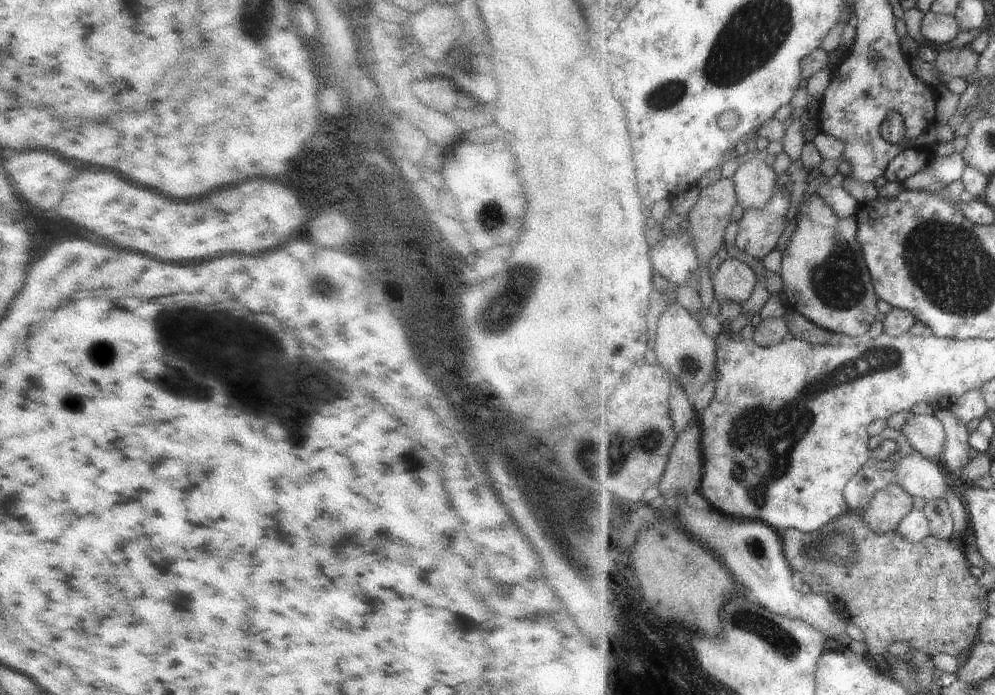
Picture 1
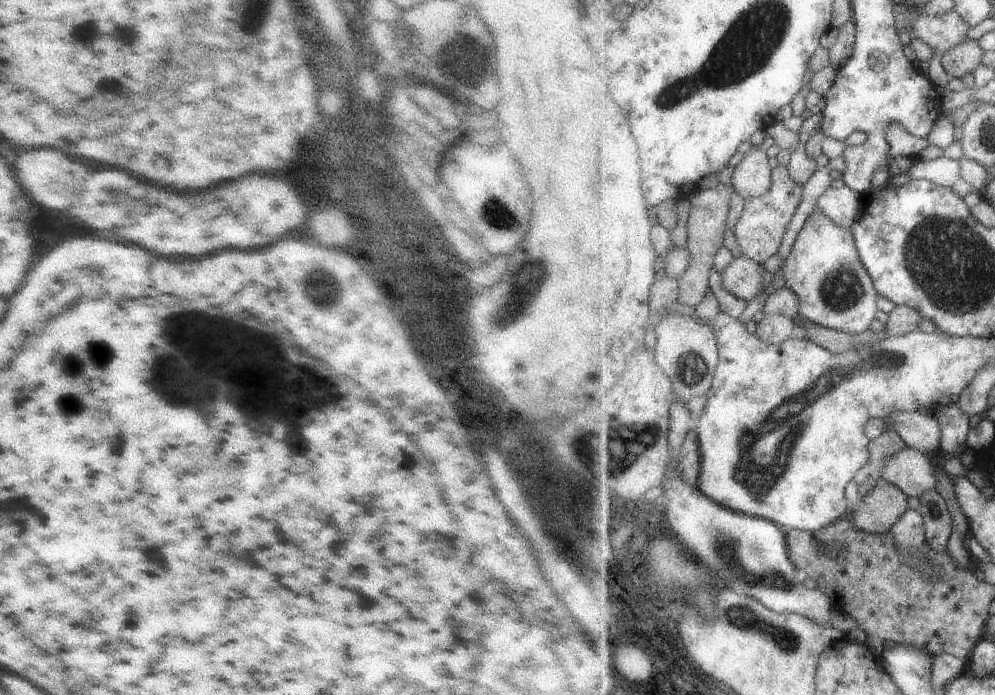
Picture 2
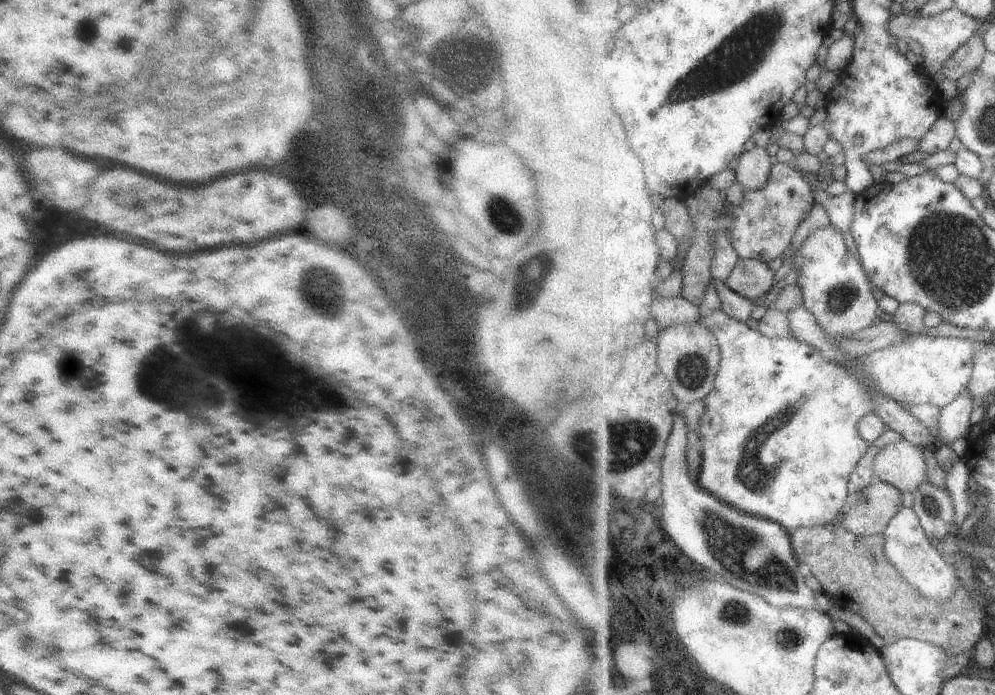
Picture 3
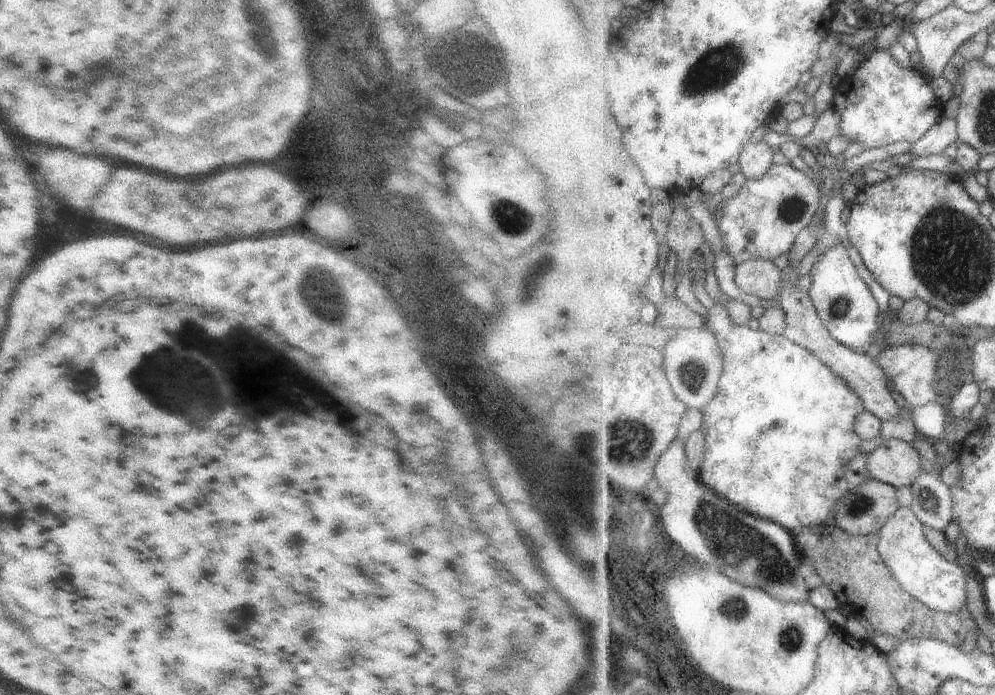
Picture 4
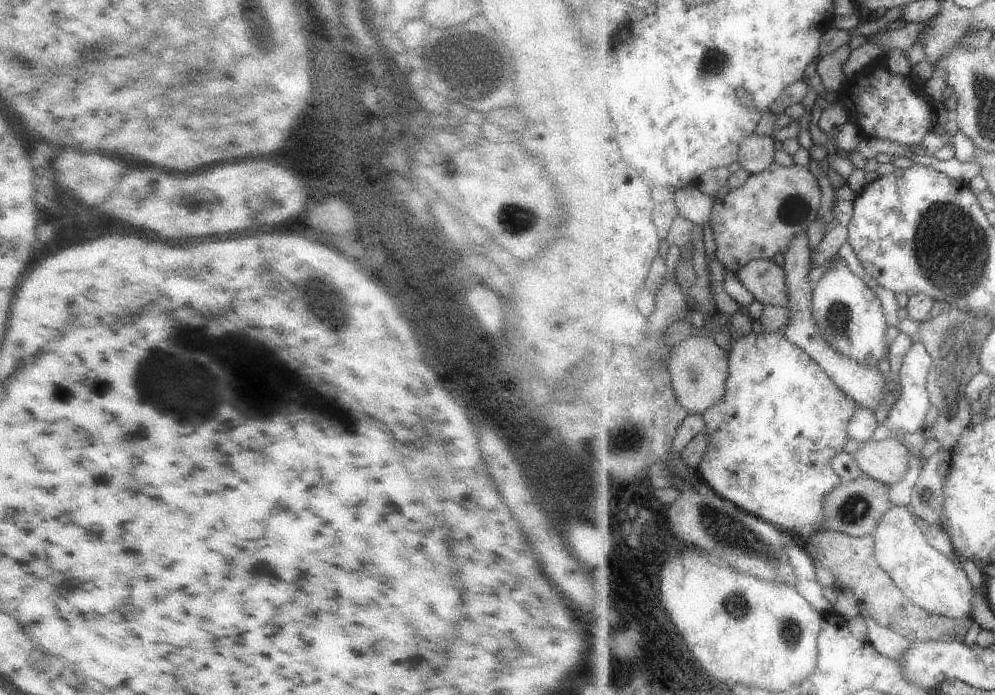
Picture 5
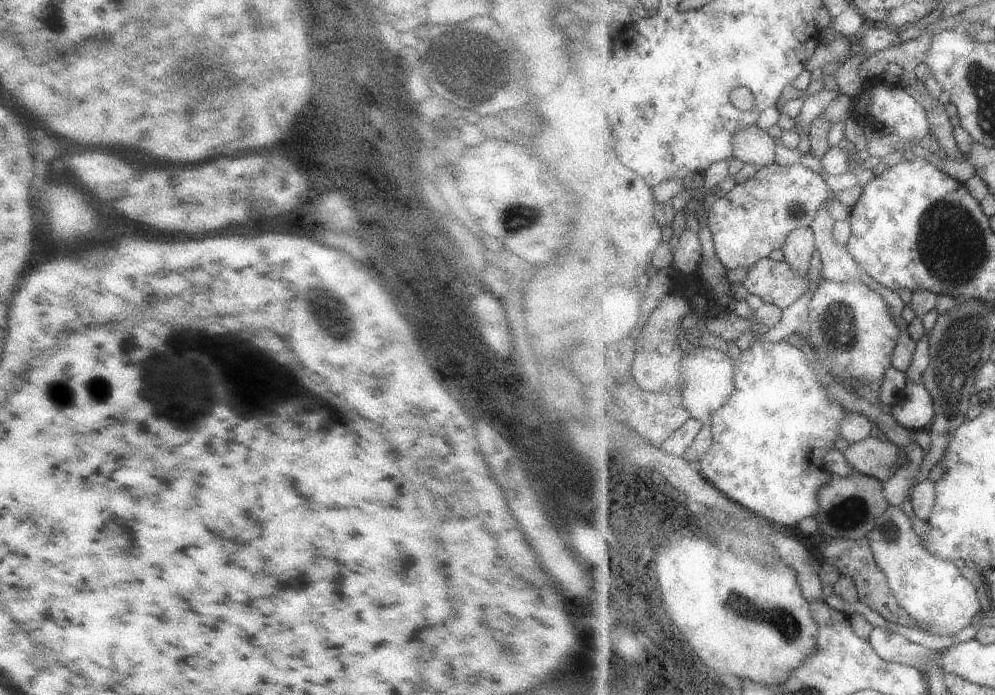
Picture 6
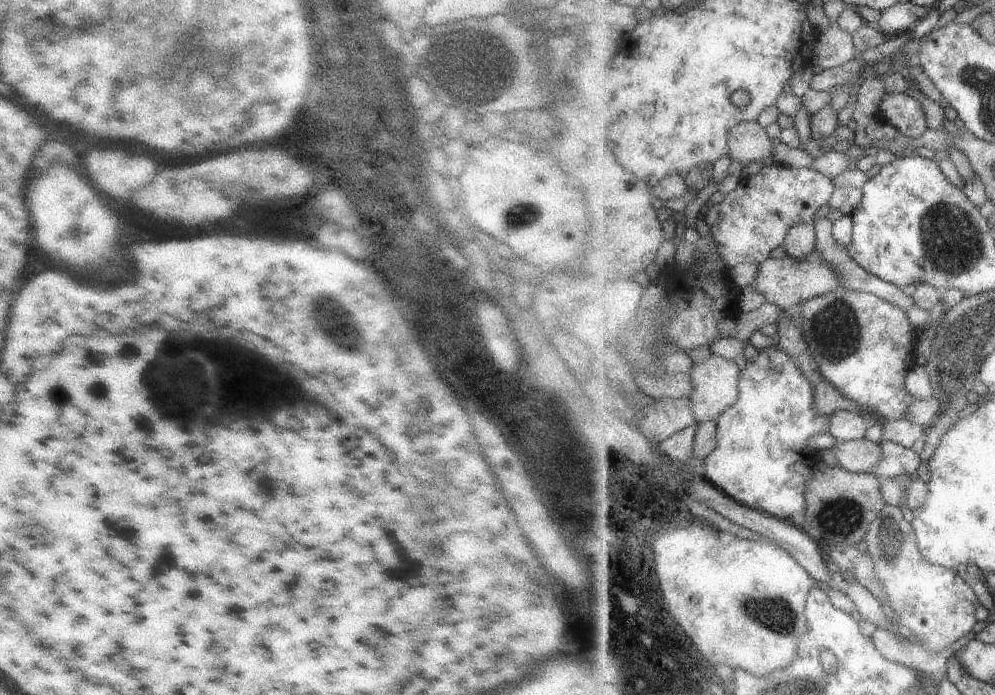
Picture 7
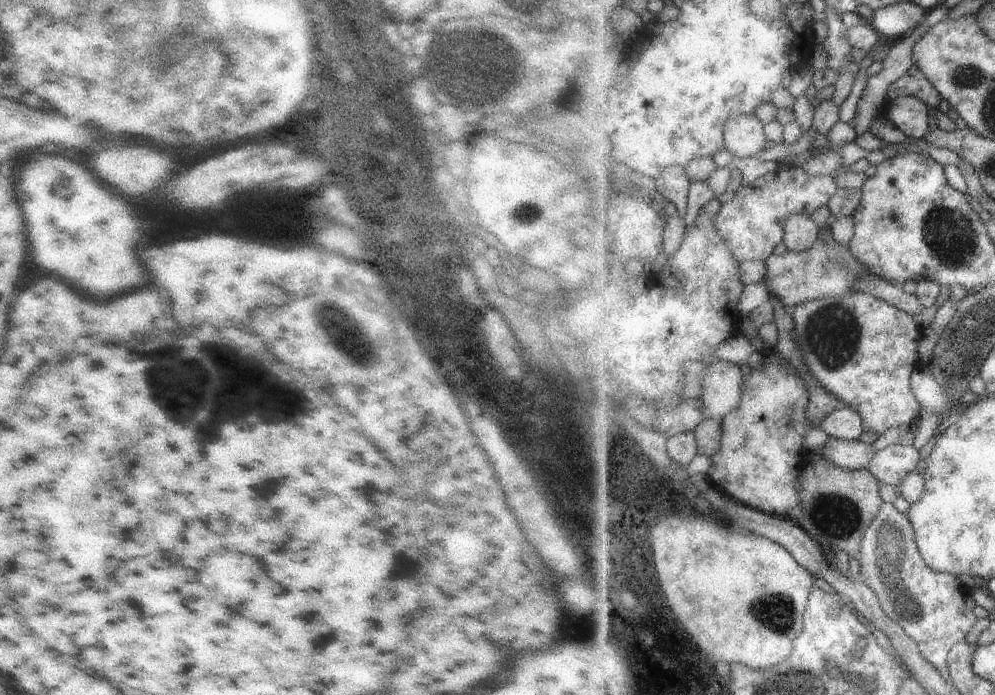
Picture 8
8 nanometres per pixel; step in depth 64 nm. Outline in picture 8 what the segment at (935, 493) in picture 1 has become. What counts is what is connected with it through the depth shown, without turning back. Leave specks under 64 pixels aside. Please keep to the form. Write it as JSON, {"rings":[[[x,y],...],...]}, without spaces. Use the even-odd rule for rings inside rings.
{"rings":[[[830,437],[825,443],[822,456],[829,459],[835,466],[845,469],[867,469],[877,452],[872,444],[865,444],[861,440],[837,439]]]}

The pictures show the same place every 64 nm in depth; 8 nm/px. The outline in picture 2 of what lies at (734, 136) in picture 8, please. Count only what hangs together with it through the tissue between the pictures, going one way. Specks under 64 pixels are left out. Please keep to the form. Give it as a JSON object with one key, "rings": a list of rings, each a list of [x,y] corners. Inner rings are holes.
{"rings":[[[753,147],[737,158],[732,184],[743,200],[765,194],[772,187],[774,160]]]}

